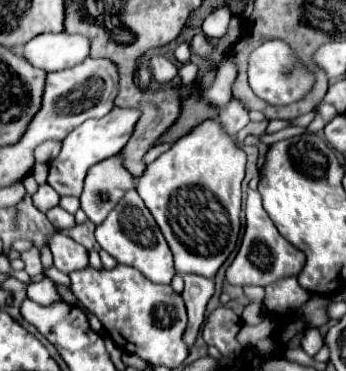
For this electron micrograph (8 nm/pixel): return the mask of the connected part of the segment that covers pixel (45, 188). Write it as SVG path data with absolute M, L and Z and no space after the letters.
M43 184L43 186L39 186L39 190L33 194L33 204L35 204L41 212L47 212L47 210L51 210L53 206L59 204L59 194L57 194L49 184Z

